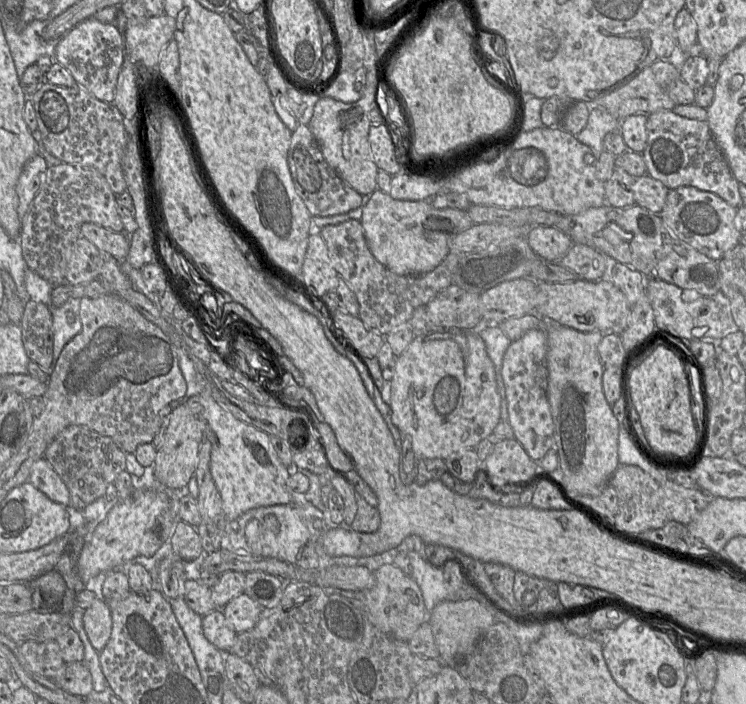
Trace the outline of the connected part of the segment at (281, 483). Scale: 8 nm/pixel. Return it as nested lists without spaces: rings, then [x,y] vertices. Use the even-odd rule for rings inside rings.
[[[209,389],[202,390],[199,398],[206,439],[212,446],[210,471],[229,522],[253,508],[308,502],[304,493],[292,492],[288,488],[287,481],[293,468],[280,461],[271,445],[270,435],[237,419],[217,403]]]

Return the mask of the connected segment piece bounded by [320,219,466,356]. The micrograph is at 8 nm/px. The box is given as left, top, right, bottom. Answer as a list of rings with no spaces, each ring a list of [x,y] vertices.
[[[348,220],[345,222],[342,222],[337,225],[327,225],[320,229],[320,235],[324,239],[327,248],[329,250],[329,257],[331,259],[332,265],[334,266],[335,270],[338,272],[339,276],[342,277],[347,283],[351,286],[352,290],[354,291],[358,304],[359,304],[359,313],[358,317],[361,319],[363,324],[366,328],[368,328],[371,331],[375,331],[379,333],[380,335],[385,337],[386,343],[391,347],[393,353],[396,356],[399,356],[402,354],[407,347],[410,345],[410,343],[413,341],[415,334],[411,331],[411,329],[406,325],[406,323],[409,321],[409,319],[412,317],[415,310],[421,306],[426,305],[428,302],[430,302],[434,297],[436,297],[442,290],[446,289],[447,287],[452,285],[451,281],[451,272],[453,270],[453,267],[456,265],[458,261],[458,257],[456,254],[466,254],[466,253],[449,253],[448,256],[432,271],[422,274],[422,275],[398,275],[392,271],[390,271],[388,268],[386,268],[383,264],[381,264],[371,253],[369,246],[367,244],[365,233],[363,226],[360,222],[360,220]]]

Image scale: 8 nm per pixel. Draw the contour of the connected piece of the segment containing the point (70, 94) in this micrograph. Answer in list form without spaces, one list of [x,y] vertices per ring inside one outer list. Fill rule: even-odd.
[[[45,82],[28,99],[36,113],[37,142],[40,146],[63,163],[97,170],[115,195],[127,190],[122,169],[122,156],[126,146],[125,123],[112,103],[98,100],[78,84],[61,87],[49,82]]]

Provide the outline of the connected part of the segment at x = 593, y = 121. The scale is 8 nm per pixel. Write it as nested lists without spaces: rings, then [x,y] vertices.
[[[591,106],[586,126],[575,136],[577,140],[589,146],[594,152],[600,153],[604,150],[603,139],[605,135],[613,131],[620,132],[621,121],[605,109]]]

